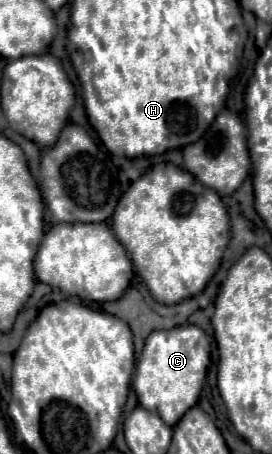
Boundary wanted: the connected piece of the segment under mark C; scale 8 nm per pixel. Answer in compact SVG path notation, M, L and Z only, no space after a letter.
M176 326L172 330L156 330L146 338L142 356L136 364L134 390L142 408L156 412L168 426L174 426L188 408L198 402L202 382L211 364L210 342L198 326Z

